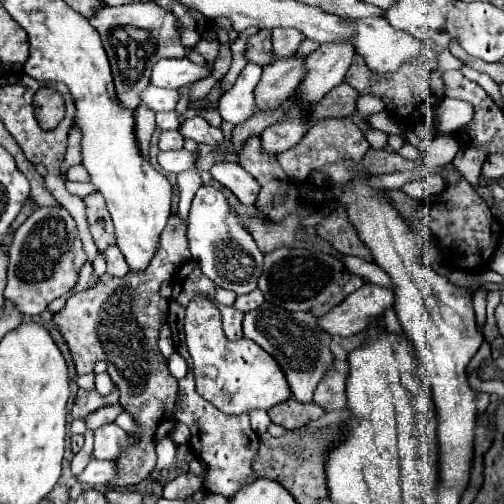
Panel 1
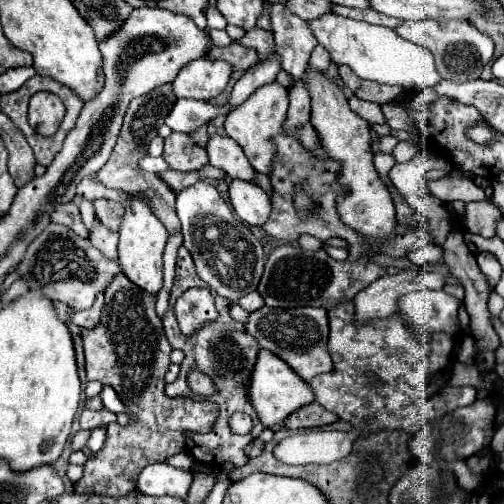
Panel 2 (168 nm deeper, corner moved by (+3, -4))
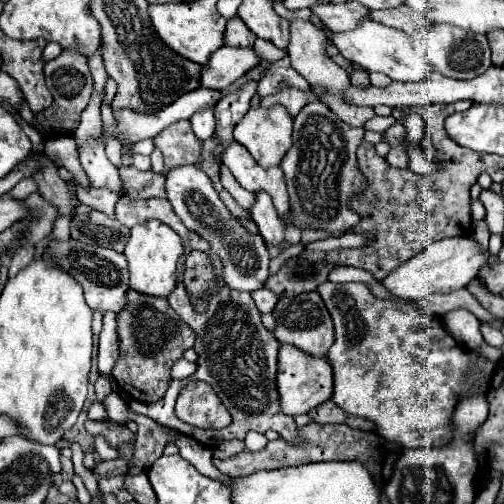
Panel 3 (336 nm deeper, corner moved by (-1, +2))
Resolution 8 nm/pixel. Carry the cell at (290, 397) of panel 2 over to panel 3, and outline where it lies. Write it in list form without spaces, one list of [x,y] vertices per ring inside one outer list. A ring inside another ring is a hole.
[[[282,344],[280,352],[278,352],[276,386],[278,386],[282,414],[290,414],[290,416],[306,414],[312,408],[320,406],[322,402],[330,400],[330,396],[332,396],[332,368],[328,368],[326,358],[312,358],[308,354],[302,354],[298,348],[292,348],[290,344]]]

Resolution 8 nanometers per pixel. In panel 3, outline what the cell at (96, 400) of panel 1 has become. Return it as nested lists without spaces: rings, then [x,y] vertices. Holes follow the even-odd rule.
[[[86,420],[86,430],[94,436],[94,434],[102,434],[108,438],[108,442],[116,448],[120,442],[126,442],[126,440],[132,440],[132,432],[118,424],[118,422],[112,422],[112,420]]]

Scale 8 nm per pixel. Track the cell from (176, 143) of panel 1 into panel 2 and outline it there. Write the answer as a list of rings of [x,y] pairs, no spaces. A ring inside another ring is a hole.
[[[172,132],[164,140],[162,158],[166,160],[170,170],[178,170],[178,172],[198,172],[204,166],[208,166],[206,148],[198,146],[192,140],[192,136],[182,132]]]

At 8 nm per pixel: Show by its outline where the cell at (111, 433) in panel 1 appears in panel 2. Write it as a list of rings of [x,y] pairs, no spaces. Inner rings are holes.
[[[96,428],[90,432],[90,438],[86,442],[86,446],[92,450],[92,452],[98,452],[106,442],[106,428]]]

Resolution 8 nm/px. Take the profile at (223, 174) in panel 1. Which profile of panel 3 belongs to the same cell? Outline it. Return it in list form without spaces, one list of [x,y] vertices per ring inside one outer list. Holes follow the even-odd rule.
[[[256,192],[256,200],[250,208],[250,216],[258,226],[258,232],[268,244],[280,244],[284,242],[284,224],[278,218],[278,212],[272,204],[272,198],[264,192]]]

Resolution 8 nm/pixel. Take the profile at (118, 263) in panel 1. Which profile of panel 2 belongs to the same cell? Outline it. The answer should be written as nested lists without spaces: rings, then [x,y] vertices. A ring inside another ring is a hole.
[[[96,218],[94,220],[94,226],[92,226],[92,234],[90,234],[90,242],[102,250],[108,258],[116,258],[118,252],[119,234],[118,232],[112,232],[112,230],[106,230],[106,226]]]

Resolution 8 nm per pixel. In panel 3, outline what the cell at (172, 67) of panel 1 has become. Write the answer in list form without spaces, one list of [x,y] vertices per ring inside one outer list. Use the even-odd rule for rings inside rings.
[[[222,46],[216,50],[210,60],[202,66],[200,86],[210,90],[226,90],[234,80],[244,76],[250,68],[258,64],[254,48],[230,48]]]

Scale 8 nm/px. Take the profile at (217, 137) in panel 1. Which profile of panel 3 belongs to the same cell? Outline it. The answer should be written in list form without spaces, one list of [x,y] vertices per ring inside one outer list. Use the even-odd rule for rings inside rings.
[[[236,140],[224,148],[224,152],[220,154],[220,162],[234,174],[234,178],[240,182],[242,188],[246,188],[250,192],[258,192],[258,190],[268,192],[274,200],[278,214],[280,216],[288,214],[290,202],[288,202],[286,182],[284,182],[284,174],[278,166],[260,168],[256,164],[256,160],[252,160],[250,152]]]

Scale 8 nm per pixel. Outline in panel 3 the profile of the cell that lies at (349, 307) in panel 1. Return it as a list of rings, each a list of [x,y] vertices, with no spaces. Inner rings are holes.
[[[468,236],[444,238],[440,242],[434,242],[432,246],[428,246],[426,250],[422,250],[414,258],[410,258],[408,262],[394,268],[382,280],[382,284],[390,292],[392,298],[418,302],[418,300],[426,298],[432,292],[452,292],[456,288],[468,286],[476,278],[476,272],[478,272],[478,268],[484,260],[488,260],[488,256],[484,256],[478,250],[478,246],[472,238],[468,238]]]

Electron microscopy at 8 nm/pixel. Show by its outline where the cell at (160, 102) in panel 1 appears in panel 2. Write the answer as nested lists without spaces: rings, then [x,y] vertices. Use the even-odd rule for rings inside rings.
[[[178,98],[172,112],[166,118],[166,124],[184,134],[196,132],[202,124],[208,124],[216,116],[224,114],[222,106],[214,106],[206,100],[190,100],[190,98]]]

